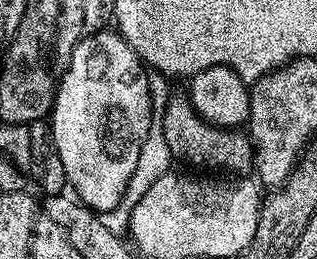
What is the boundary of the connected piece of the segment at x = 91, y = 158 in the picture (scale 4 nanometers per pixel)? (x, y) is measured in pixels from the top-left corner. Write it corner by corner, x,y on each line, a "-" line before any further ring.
107,28
77,41
68,69
59,79
56,102
50,115
54,144
58,148
58,156
62,156
62,168
68,177
70,190
72,186
71,193
91,210
112,210
124,198
134,164
138,164
140,145
147,140
148,130
154,121
148,76
149,71
136,55
134,47
119,32

